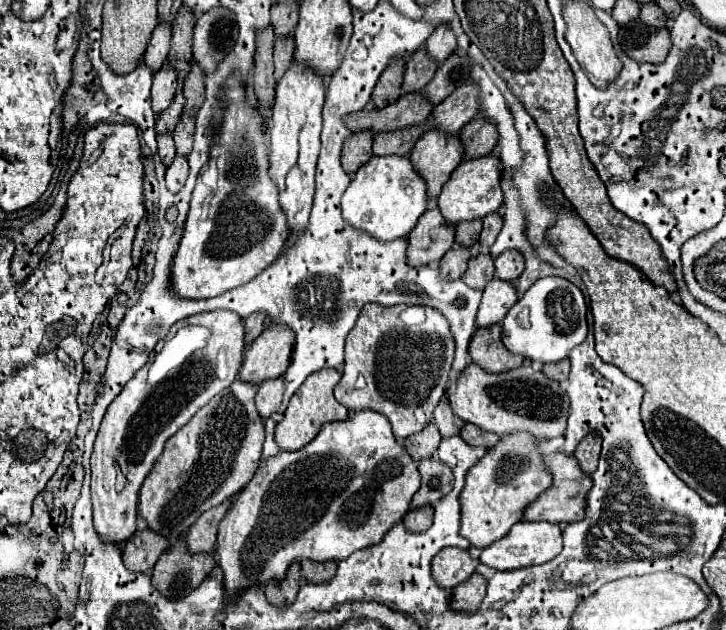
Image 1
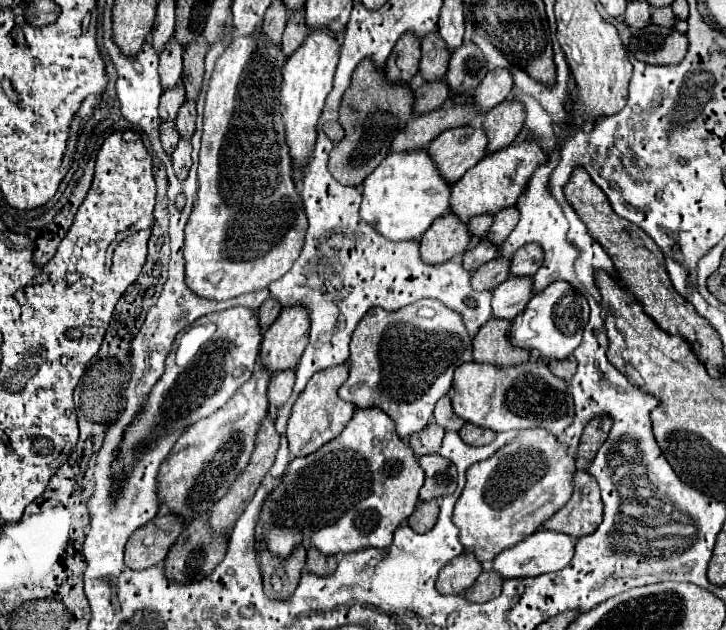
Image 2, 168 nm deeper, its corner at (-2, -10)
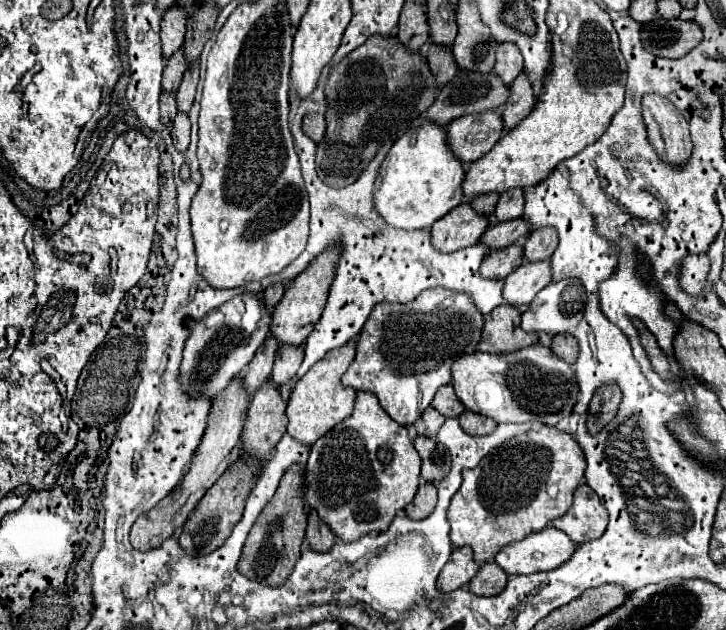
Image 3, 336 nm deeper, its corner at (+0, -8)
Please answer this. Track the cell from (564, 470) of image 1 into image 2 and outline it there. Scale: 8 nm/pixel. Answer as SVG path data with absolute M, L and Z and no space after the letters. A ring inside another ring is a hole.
M587 471L573 473L573 495L553 517L549 517L543 527L551 531L565 533L569 537L583 537L595 531L603 519L603 503L599 497L599 487L595 477Z

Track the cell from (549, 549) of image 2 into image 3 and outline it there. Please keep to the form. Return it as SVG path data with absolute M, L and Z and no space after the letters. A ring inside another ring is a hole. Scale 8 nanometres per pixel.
M549 525L519 543L505 545L495 555L495 561L509 575L531 575L561 567L575 549L575 543L563 531Z

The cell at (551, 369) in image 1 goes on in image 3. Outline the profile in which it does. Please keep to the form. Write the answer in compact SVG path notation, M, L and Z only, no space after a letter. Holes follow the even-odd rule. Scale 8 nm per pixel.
M555 335L551 349L553 349L553 353L557 353L563 361L569 361L571 365L575 363L577 353L579 353L579 345L573 335Z

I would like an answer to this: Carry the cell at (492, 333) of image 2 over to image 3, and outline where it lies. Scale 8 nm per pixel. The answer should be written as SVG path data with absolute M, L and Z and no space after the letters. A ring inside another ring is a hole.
M499 305L487 315L483 337L477 345L487 353L511 353L537 343L537 333L525 333L519 325L521 311L513 305Z

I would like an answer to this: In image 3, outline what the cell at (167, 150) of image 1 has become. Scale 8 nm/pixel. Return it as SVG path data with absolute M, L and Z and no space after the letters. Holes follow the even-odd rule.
M161 93L161 121L163 123L171 123L171 119L177 115L177 103L175 103L175 95L171 93Z

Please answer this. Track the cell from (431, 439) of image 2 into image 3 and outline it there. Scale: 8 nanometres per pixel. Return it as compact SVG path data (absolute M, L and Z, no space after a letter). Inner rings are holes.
M429 405L429 409L425 409L425 413L415 421L415 431L417 435L423 435L423 437L437 437L437 431L443 425L443 421L445 417L437 413L433 405Z

